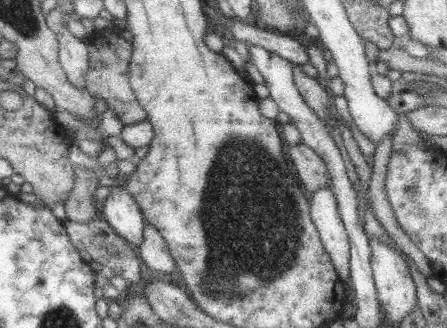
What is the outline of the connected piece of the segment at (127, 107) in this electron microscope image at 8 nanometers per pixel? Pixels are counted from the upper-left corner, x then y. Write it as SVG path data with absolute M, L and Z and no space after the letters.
M115 26L111 30L98 31L94 30L84 42L87 44L88 55L92 49L98 51L98 55L102 57L102 62L98 61L98 64L94 68L96 61L90 61L88 59L88 71L84 77L84 88L95 99L104 99L107 108L114 111L116 117L120 123L124 126L135 124L147 119L146 112L136 99L134 92L128 82L128 70L130 68L130 58L132 47L132 36L130 32Z

